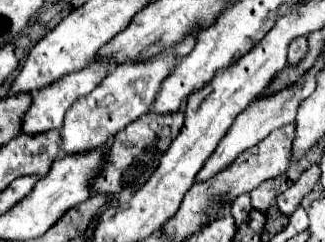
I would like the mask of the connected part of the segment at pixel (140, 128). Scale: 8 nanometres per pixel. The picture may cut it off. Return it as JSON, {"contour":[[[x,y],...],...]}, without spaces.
{"contour":[[[177,111],[175,115],[155,115],[147,113],[139,117],[135,123],[125,127],[115,135],[115,139],[109,143],[109,161],[107,167],[101,171],[101,175],[93,181],[93,189],[97,193],[105,195],[119,195],[121,191],[137,191],[145,185],[145,181],[151,177],[155,167],[159,165],[161,155],[169,149],[171,141],[179,135],[183,127],[183,111]]]}

